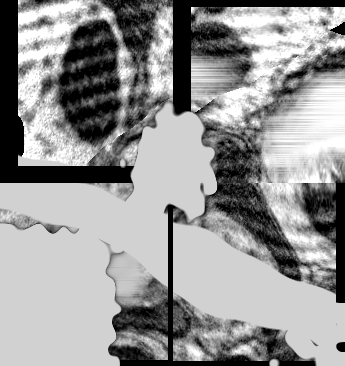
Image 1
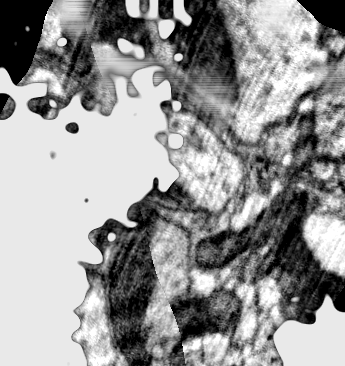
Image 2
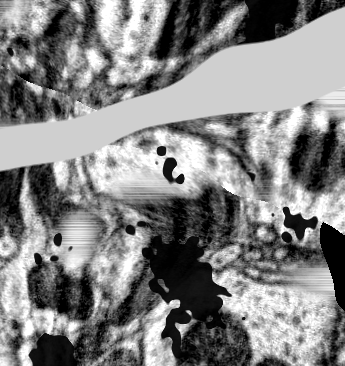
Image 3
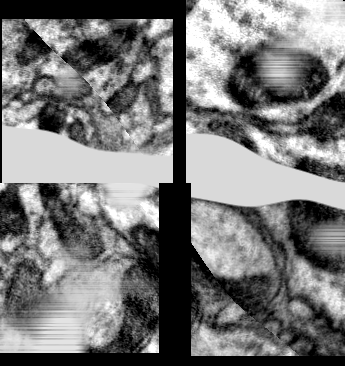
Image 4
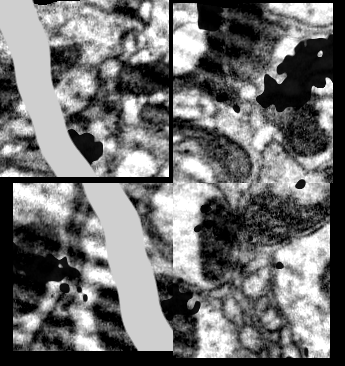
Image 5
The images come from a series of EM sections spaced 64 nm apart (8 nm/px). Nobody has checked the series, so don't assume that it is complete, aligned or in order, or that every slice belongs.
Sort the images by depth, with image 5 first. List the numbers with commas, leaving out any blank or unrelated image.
5, 4, 1, 3, 2

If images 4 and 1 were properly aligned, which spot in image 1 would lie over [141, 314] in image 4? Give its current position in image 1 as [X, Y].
[257, 217]

